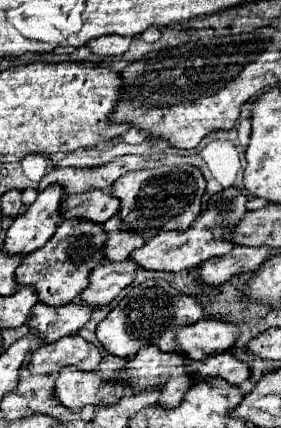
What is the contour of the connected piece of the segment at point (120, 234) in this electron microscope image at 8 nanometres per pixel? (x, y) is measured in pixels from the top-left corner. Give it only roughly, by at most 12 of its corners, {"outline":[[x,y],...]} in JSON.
{"outline":[[118,216],[104,222],[110,262],[126,260],[144,244],[140,234],[120,230]]}

